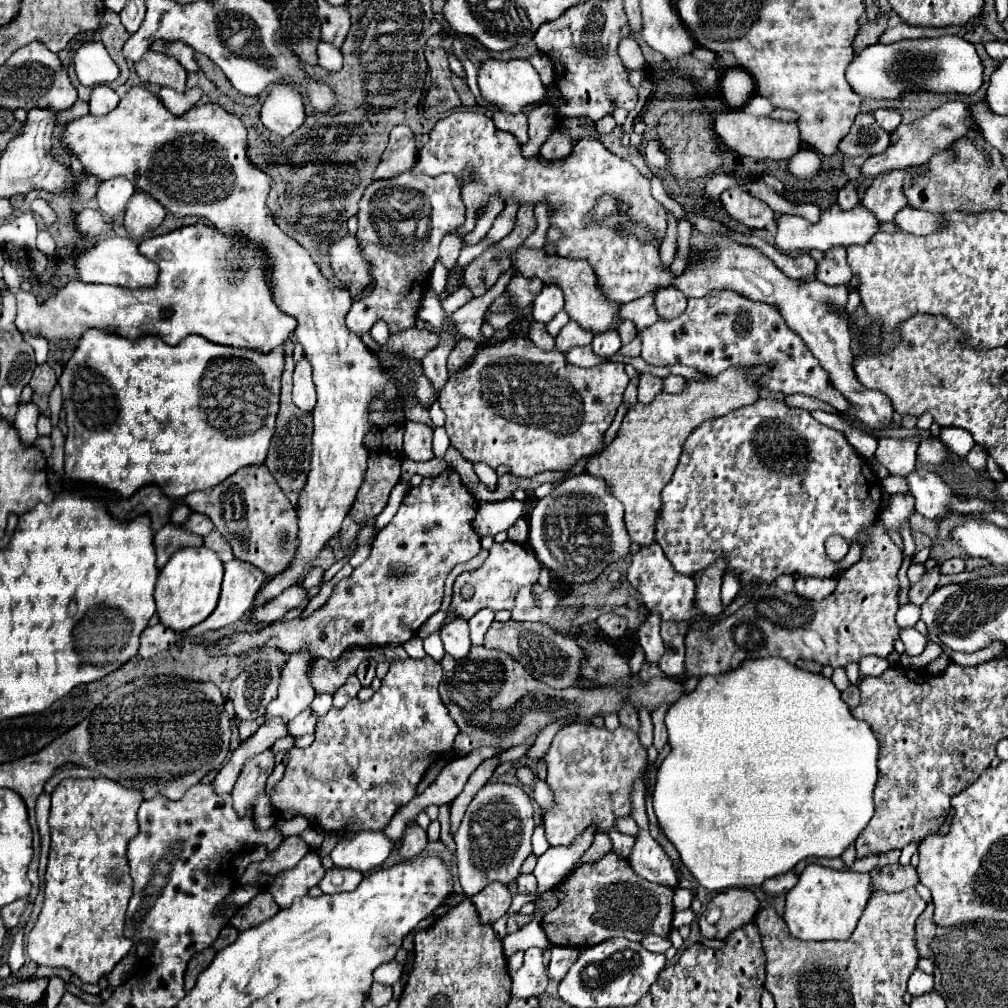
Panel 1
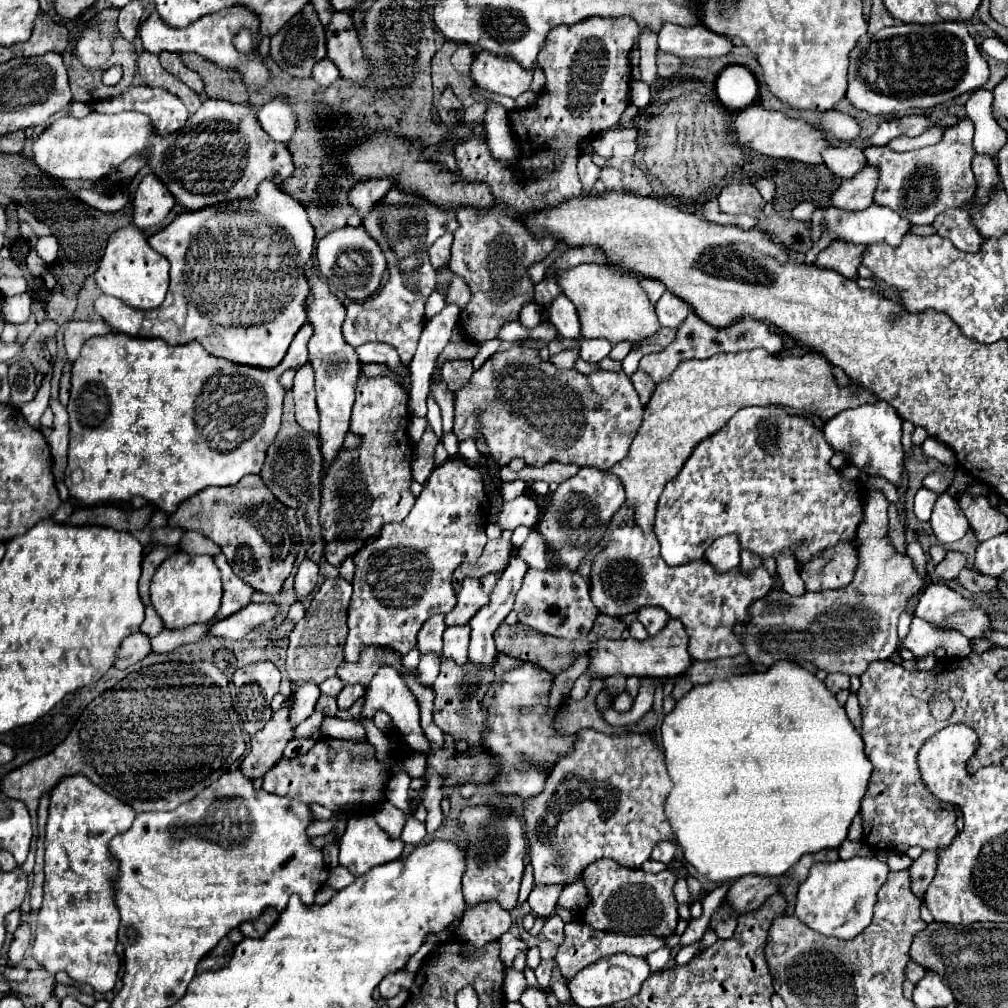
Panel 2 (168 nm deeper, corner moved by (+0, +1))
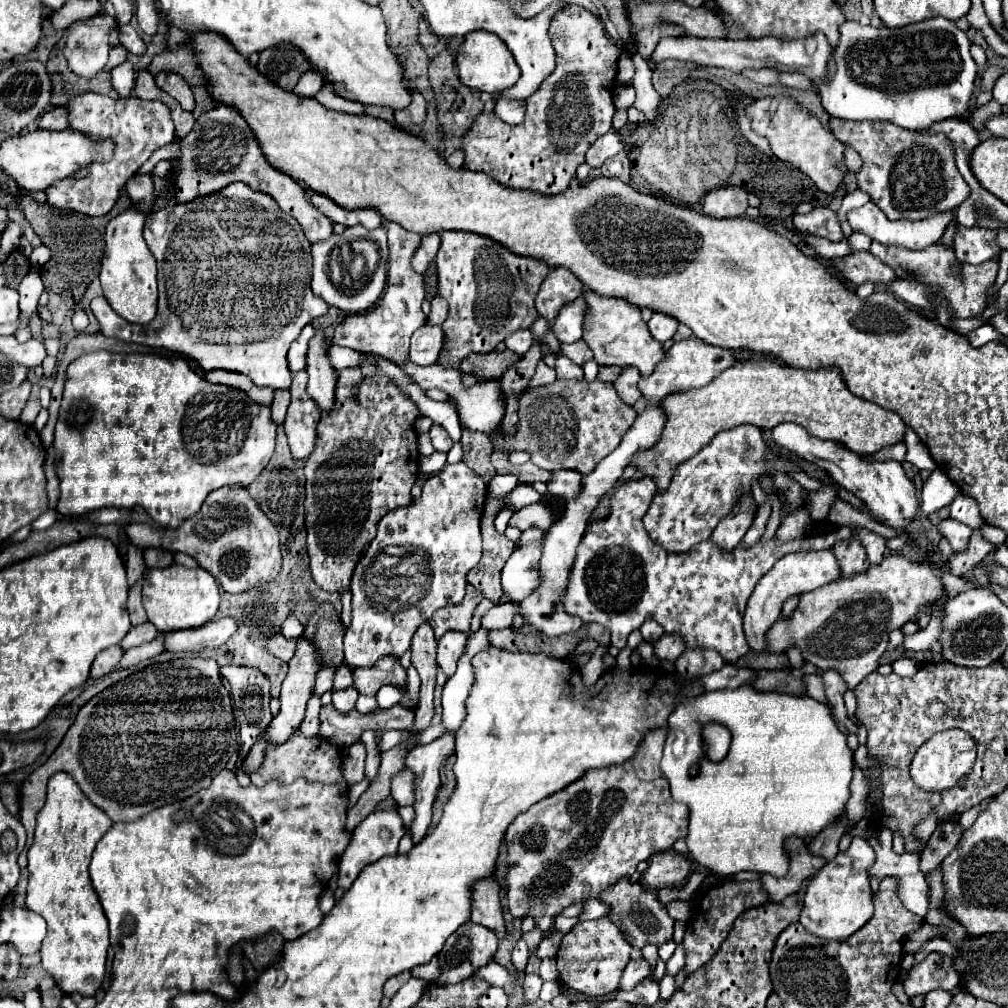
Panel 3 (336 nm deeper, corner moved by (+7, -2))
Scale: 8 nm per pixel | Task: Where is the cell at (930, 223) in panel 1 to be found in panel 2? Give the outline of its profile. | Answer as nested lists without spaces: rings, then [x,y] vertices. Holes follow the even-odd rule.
[[[962,208],[944,210],[932,222],[932,226],[936,228],[936,234],[940,234],[942,238],[948,238],[960,250],[976,252],[976,248],[980,248],[982,236],[976,232],[976,228],[972,228],[968,220],[968,212],[964,212]]]

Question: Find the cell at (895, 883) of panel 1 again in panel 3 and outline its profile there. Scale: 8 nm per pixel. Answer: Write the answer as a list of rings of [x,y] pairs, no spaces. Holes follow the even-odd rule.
[[[943,821],[937,825],[937,831],[933,833],[933,839],[929,839],[929,847],[921,853],[921,871],[929,873],[933,867],[937,867],[959,843],[963,835],[963,827],[957,821]]]

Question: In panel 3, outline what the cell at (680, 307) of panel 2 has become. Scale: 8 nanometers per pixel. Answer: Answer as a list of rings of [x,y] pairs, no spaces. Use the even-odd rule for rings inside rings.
[[[653,313],[653,317],[647,321],[647,327],[649,327],[651,335],[653,335],[657,341],[665,343],[665,341],[669,341],[669,339],[675,335],[675,331],[677,331],[677,321],[675,321],[673,317],[669,317],[669,315]]]

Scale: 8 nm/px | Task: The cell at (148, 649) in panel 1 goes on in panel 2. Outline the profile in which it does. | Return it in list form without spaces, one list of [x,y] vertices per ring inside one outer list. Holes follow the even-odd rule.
[[[142,632],[128,636],[128,640],[124,640],[124,644],[120,646],[120,652],[116,654],[116,668],[128,668],[128,666],[144,660],[152,652],[150,640],[152,638]]]

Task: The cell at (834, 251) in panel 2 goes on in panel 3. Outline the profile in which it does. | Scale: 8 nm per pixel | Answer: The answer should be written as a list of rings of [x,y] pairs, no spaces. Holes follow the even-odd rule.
[[[855,251],[853,255],[839,259],[839,265],[843,267],[843,275],[847,277],[847,281],[855,285],[863,285],[863,283],[889,285],[891,281],[895,281],[893,271],[889,271],[889,267],[883,265],[869,251]]]

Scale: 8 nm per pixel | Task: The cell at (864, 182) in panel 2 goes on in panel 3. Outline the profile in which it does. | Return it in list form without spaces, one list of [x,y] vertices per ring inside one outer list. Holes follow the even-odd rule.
[[[815,207],[807,215],[793,215],[793,227],[803,235],[815,235],[829,241],[841,241],[843,231],[831,207]]]

